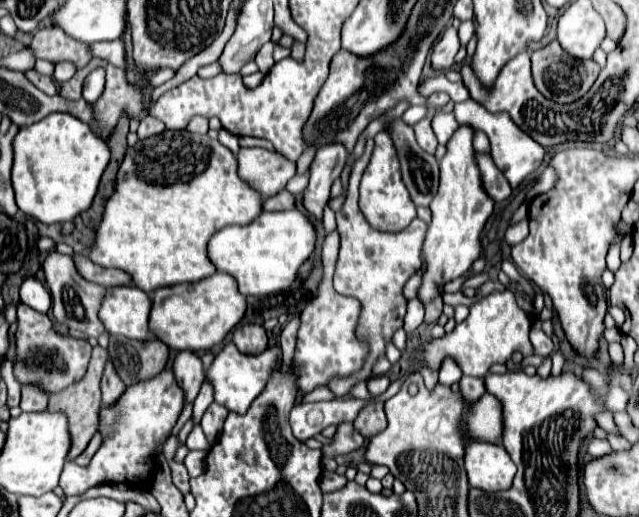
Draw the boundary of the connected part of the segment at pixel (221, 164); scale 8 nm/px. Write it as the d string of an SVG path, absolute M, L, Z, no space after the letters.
M165 130L163 134L157 134L153 138L147 138L143 142L137 142L135 146L129 146L127 154L125 154L125 160L121 162L119 166L119 172L117 172L117 186L115 186L115 192L113 196L107 200L105 204L105 212L103 212L103 220L97 228L97 236L95 236L95 246L91 248L89 252L89 258L99 264L99 266L105 266L105 268L119 268L119 270L125 270L131 274L133 282L137 288L141 288L143 292L151 294L155 292L157 288L161 286L171 286L171 284L183 284L183 282L199 282L207 276L213 276L217 272L217 268L209 262L209 256L207 256L207 244L209 244L209 238L225 228L225 226L243 226L243 224L249 224L253 222L257 216L261 214L261 194L257 194L257 190L253 190L253 186L249 186L247 182L241 182L239 174L237 174L237 158L231 154L229 148L225 148L219 140L209 140L205 134L191 134L187 130Z

